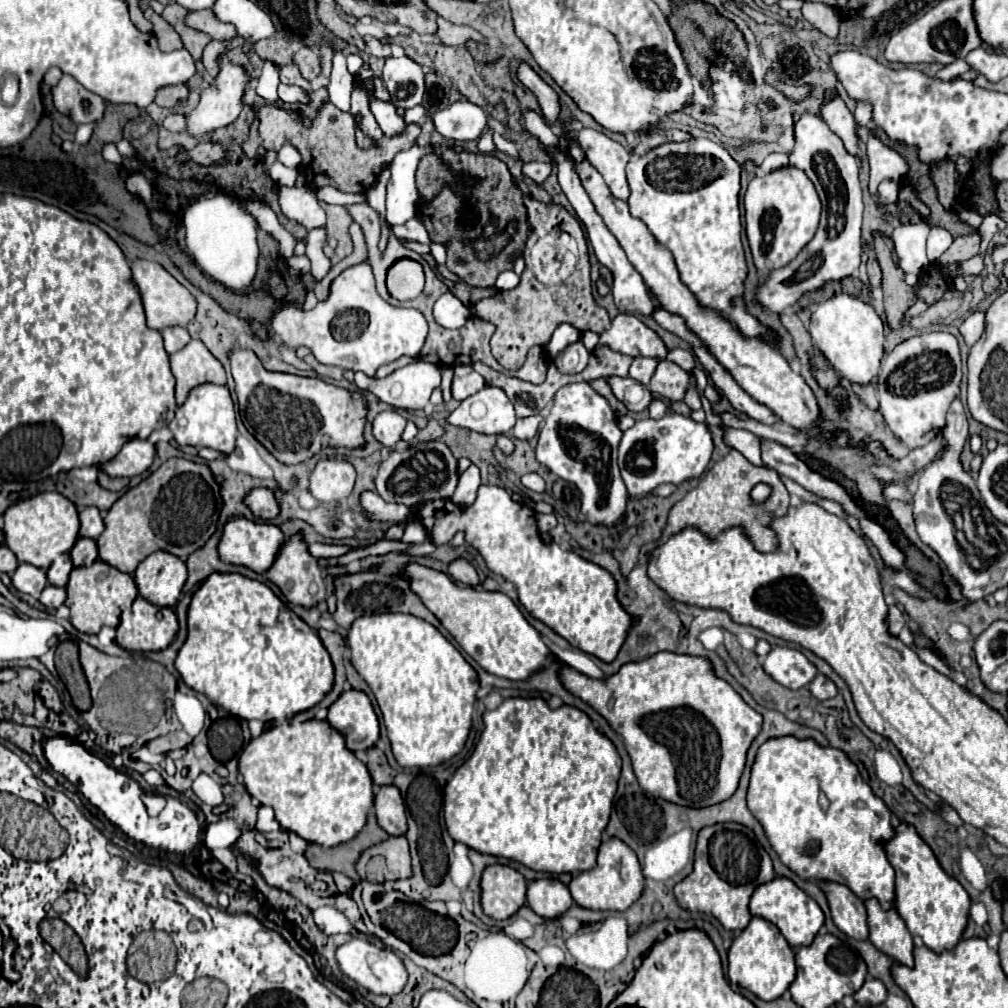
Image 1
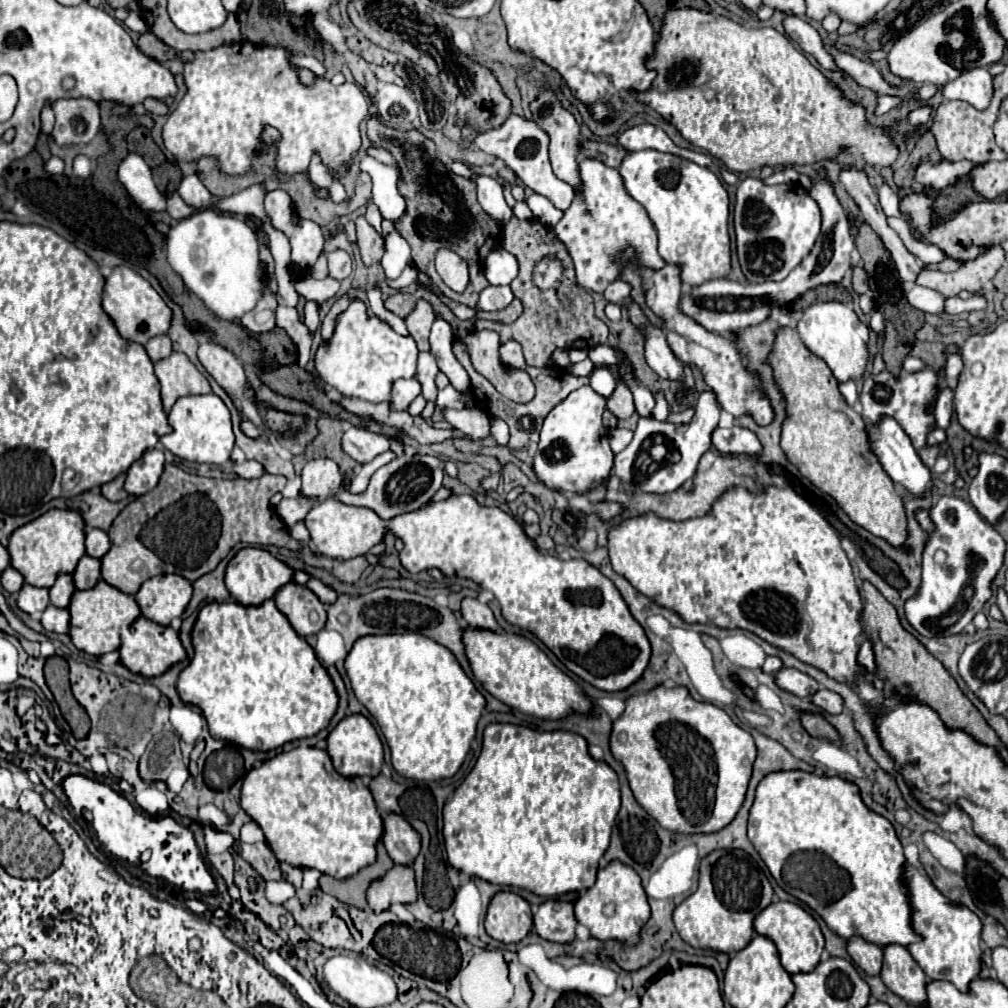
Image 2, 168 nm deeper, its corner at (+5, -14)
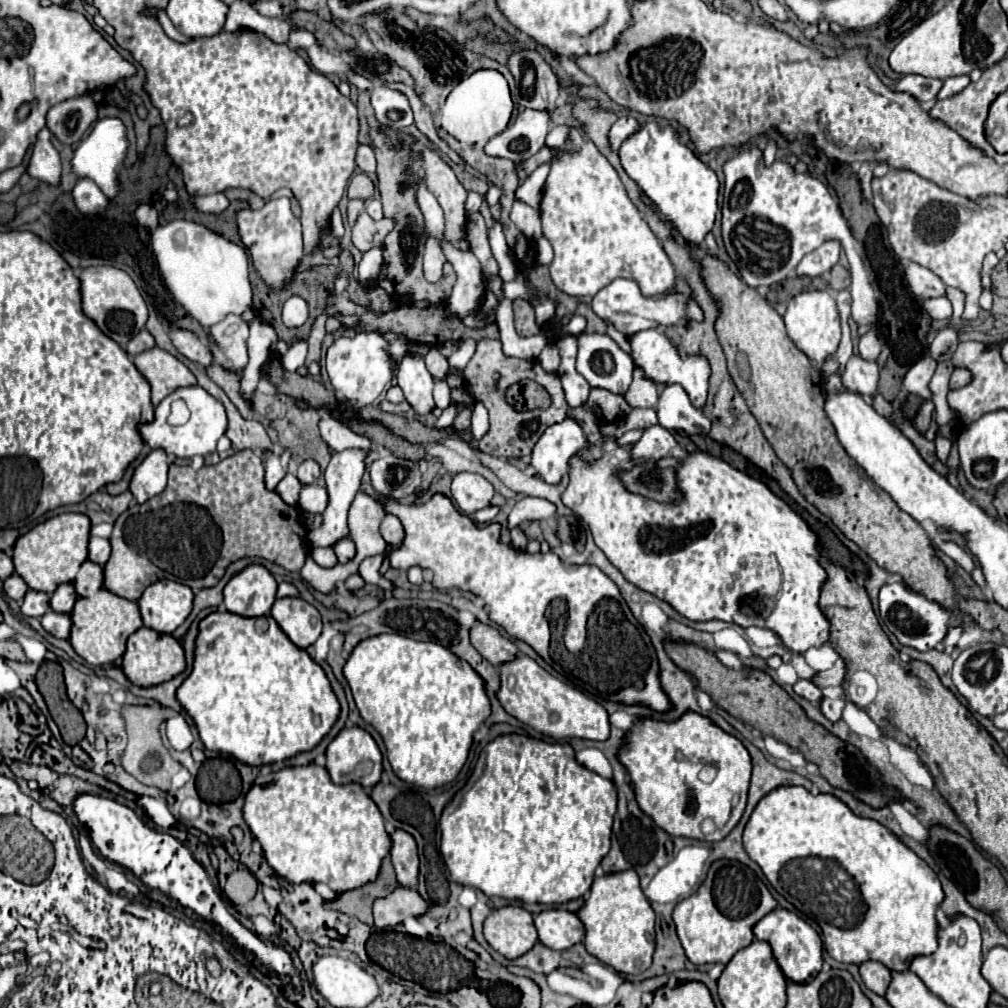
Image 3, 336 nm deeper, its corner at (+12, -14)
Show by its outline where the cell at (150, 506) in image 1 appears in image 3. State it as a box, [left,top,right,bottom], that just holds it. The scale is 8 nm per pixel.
[104,450,310,602]

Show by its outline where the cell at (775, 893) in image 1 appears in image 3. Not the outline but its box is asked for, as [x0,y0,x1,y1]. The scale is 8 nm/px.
[754,908,824,984]

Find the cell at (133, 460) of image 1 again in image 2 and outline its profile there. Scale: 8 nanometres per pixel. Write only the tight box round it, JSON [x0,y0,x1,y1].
[123,450,165,496]

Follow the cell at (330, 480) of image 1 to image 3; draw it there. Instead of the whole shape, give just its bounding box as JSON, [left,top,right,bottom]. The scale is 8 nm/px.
[296,460,320,484]

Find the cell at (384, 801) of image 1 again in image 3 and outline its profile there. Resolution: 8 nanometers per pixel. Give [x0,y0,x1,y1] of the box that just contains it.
[392,830,418,888]

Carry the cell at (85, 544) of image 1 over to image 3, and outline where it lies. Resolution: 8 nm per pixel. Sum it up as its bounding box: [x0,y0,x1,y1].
[74,560,104,596]

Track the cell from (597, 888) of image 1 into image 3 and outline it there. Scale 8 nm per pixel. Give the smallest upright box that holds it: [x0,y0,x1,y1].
[578,870,656,974]

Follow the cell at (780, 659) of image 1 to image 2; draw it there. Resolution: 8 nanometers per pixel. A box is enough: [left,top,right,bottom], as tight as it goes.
[775,668,819,698]

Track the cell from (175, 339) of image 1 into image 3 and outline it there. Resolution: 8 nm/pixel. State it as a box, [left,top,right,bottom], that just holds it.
[126,330,156,356]

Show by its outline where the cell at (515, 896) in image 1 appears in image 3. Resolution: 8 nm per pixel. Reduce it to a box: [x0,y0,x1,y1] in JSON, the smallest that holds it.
[484,906,538,960]

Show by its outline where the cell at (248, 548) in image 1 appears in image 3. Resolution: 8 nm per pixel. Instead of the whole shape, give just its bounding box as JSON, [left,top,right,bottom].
[224,564,276,618]

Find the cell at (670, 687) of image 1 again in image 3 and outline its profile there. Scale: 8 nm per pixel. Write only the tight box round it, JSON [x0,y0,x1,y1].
[618,712,752,842]

